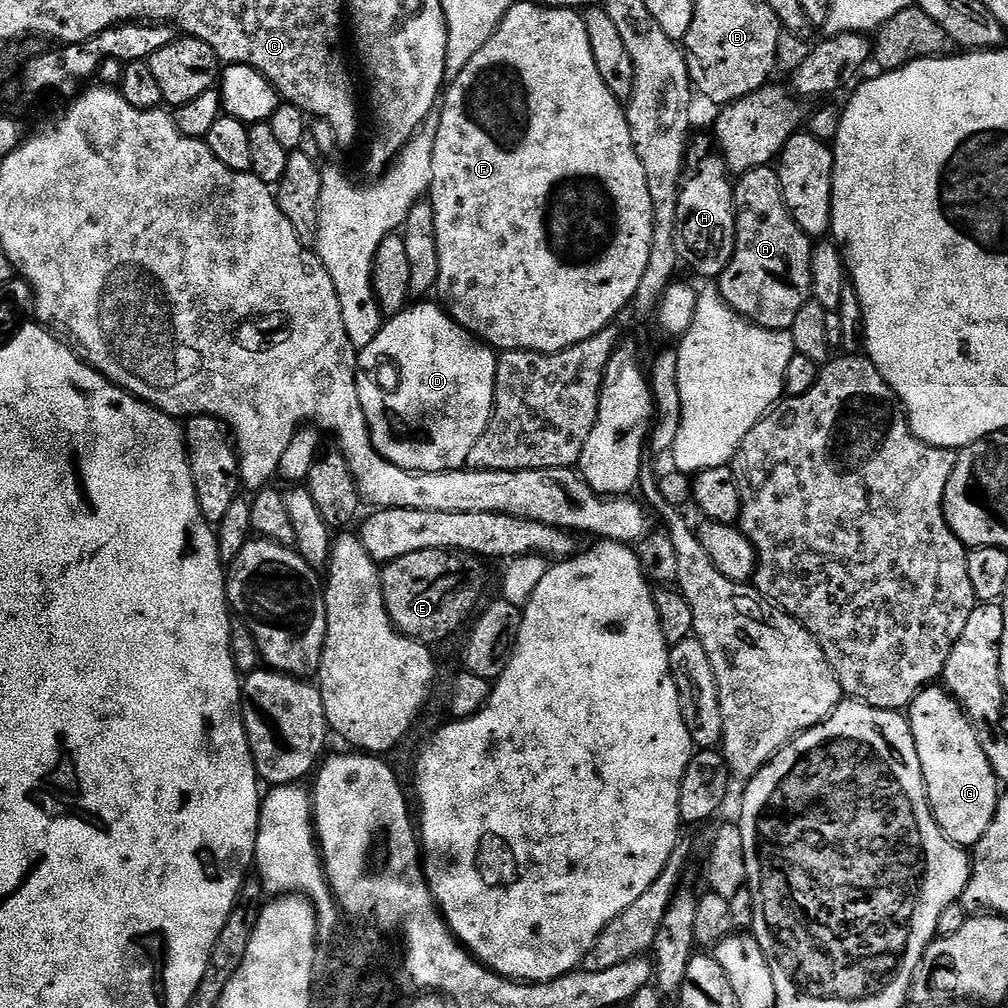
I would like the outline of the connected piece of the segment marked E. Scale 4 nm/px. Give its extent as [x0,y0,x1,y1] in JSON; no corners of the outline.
[380,548,484,646]

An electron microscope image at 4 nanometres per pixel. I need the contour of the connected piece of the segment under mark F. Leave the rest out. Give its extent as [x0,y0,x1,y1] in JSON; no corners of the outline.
[430,2,654,352]

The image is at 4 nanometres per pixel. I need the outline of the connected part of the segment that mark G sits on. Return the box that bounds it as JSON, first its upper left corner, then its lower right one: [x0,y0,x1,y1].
[906,686,1002,850]

